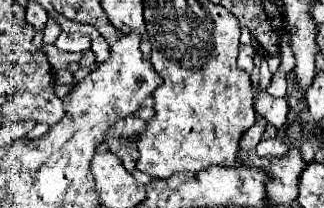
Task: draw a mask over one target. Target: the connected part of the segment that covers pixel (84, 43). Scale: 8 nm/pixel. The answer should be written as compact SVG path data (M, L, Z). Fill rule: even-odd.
M60 33L60 37L54 43L60 51L70 51L70 53L82 53L90 49L90 37L82 33Z

